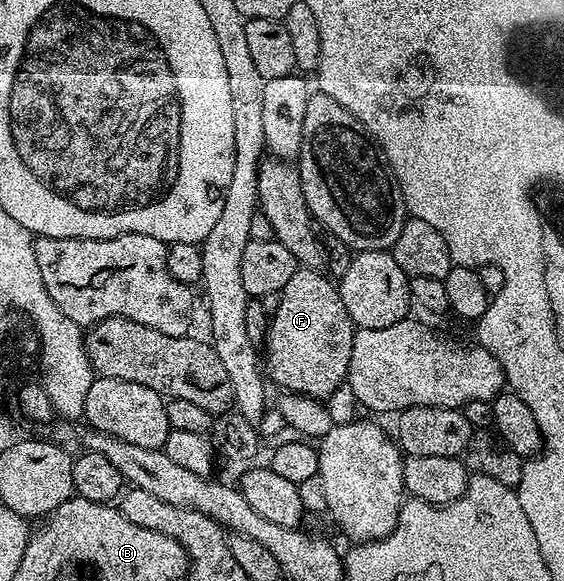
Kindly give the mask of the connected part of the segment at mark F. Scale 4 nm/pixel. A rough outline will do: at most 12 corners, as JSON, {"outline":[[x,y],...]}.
{"outline":[[300,267],[262,344],[267,378],[324,399],[354,334],[340,288]]}

